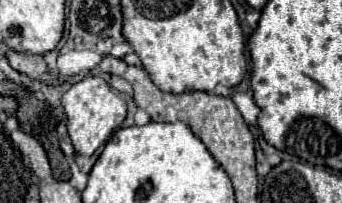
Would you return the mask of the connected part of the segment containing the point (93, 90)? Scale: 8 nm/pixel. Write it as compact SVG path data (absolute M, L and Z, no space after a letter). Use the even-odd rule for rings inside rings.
M98 75L74 83L62 95L62 107L68 119L68 135L72 139L76 153L80 155L92 155L96 149L104 147L112 131L118 129L126 119L126 101L118 93L114 93L112 87Z

